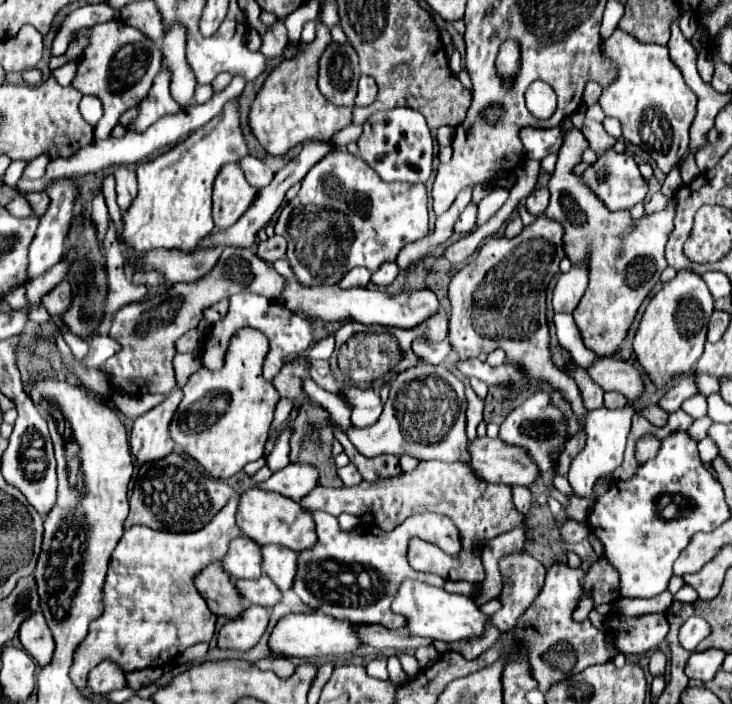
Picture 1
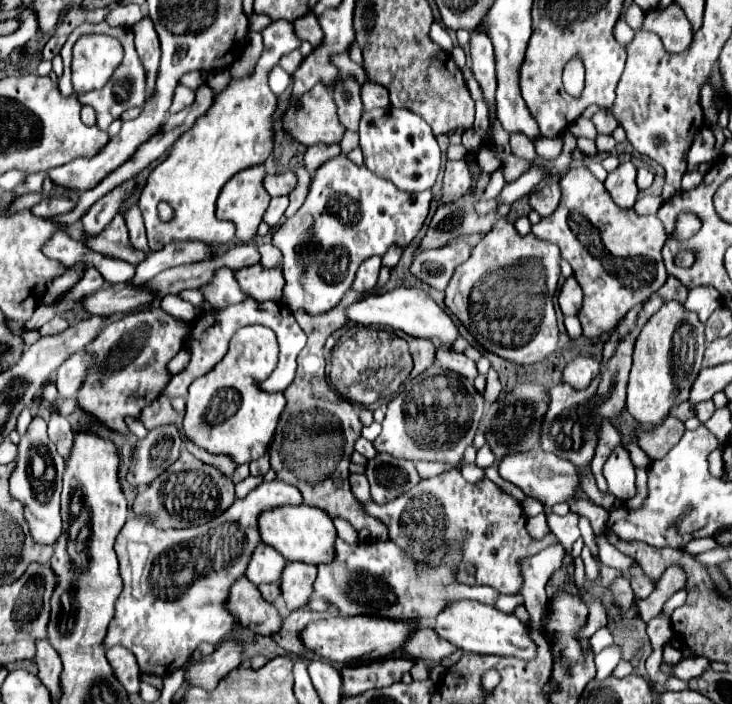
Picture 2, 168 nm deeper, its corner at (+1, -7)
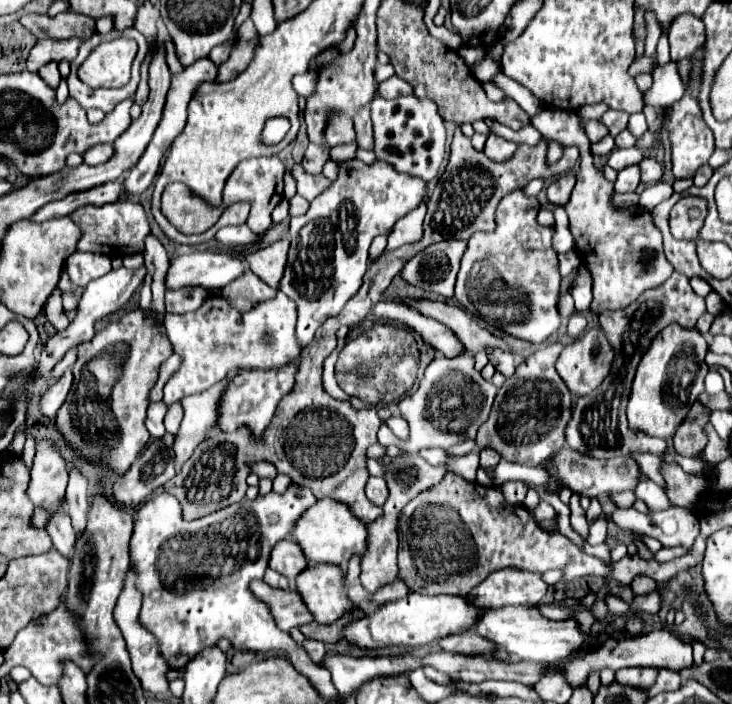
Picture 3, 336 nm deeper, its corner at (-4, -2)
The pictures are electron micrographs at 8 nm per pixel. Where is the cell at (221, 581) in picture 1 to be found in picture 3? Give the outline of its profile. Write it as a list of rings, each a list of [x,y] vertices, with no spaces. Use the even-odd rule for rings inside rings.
[[[254,580],[250,584],[250,588],[258,598],[262,598],[264,602],[268,602],[272,606],[272,616],[282,630],[288,632],[294,626],[302,626],[302,624],[308,624],[314,620],[310,610],[306,608],[306,604],[302,604],[302,596],[298,596],[298,590],[270,588],[262,580]],[[300,614],[302,614],[302,622],[300,622]]]

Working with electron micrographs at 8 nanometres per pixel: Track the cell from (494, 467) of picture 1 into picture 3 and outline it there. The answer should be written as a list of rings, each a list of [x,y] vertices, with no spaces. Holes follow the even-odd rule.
[[[564,448],[562,452],[558,452],[548,462],[548,468],[552,470],[554,480],[562,480],[564,486],[568,486],[572,492],[578,492],[578,494],[588,496],[588,498],[594,498],[600,494],[610,494],[610,492],[634,490],[634,484],[638,484],[638,478],[642,476],[642,470],[632,456],[594,460],[592,456],[582,456],[580,452],[574,452],[572,448]]]

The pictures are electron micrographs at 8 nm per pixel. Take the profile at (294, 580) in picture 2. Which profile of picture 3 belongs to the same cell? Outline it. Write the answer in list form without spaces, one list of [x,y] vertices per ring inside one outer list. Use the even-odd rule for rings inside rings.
[[[310,564],[296,580],[304,604],[316,622],[332,624],[354,612],[354,602],[344,590],[344,570],[334,564]]]

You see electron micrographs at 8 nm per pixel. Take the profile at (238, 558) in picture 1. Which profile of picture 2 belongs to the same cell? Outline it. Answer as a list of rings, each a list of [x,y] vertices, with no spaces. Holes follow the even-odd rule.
[[[259,543],[251,555],[251,561],[247,565],[245,577],[249,581],[253,581],[253,585],[261,585],[261,583],[275,583],[279,581],[279,575],[285,567],[285,559],[269,545]]]

